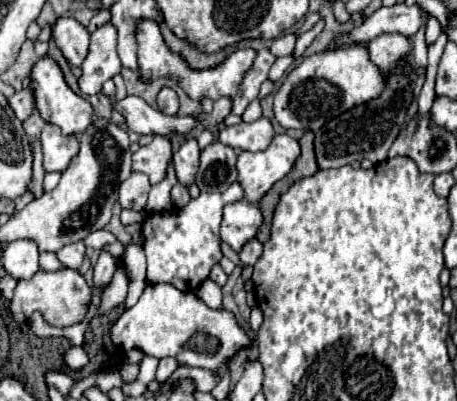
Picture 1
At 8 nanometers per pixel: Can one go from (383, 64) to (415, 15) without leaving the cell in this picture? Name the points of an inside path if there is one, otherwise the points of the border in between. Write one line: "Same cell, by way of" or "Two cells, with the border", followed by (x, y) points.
Two cells, with the border (365, 45), (368, 42), (370, 42), (370, 40), (376, 38), (376, 36), (380, 36), (380, 34), (398, 33), (410, 38)

